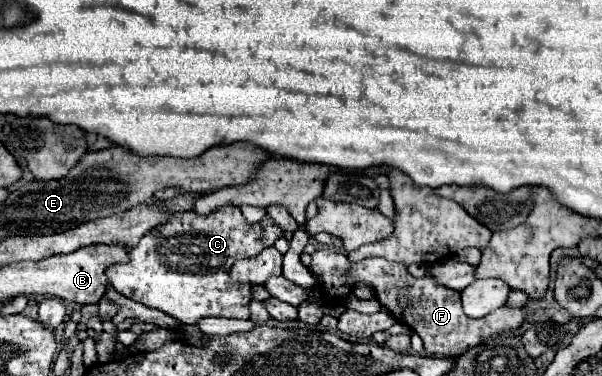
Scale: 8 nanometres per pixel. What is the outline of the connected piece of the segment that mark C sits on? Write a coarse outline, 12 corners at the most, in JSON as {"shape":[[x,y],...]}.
{"shape":[[236,206],[180,214],[106,270],[182,324],[248,320],[230,282],[282,230]]}

